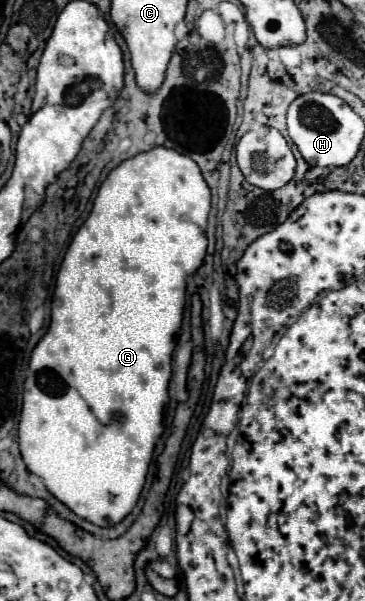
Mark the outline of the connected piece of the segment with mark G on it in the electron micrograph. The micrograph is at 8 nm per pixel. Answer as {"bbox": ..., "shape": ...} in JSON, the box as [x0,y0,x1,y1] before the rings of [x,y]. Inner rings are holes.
{"bbox":[18,145,211,527],"shape":[[[158,145],[150,151],[142,151],[136,157],[122,161],[118,167],[114,167],[108,173],[108,177],[98,189],[88,219],[72,237],[64,261],[58,269],[56,289],[52,297],[50,327],[30,355],[30,373],[24,381],[24,403],[22,403],[20,423],[18,423],[18,444],[28,471],[42,477],[46,489],[56,499],[60,499],[68,509],[72,509],[76,515],[88,519],[98,527],[112,527],[132,511],[144,487],[154,443],[164,429],[162,417],[164,417],[164,405],[168,401],[168,381],[172,375],[170,363],[176,345],[176,331],[180,329],[182,315],[184,315],[186,279],[202,265],[202,259],[206,255],[206,245],[208,245],[206,221],[210,213],[211,199],[211,191],[200,173],[198,163],[192,157],[186,157],[184,153],[178,153],[176,149],[164,145]]]}

